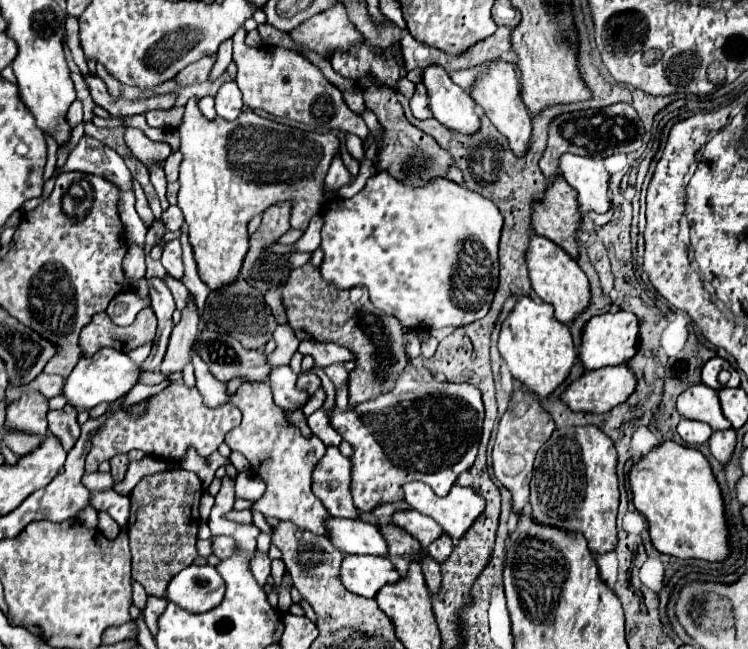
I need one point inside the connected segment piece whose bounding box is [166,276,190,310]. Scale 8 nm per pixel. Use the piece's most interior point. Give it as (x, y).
(181, 295)

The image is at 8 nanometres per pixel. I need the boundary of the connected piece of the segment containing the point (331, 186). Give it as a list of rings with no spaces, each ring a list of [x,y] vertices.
[[[337,155],[328,170],[328,176],[326,176],[326,192],[328,190],[340,190],[342,186],[346,186],[350,182],[352,182],[352,176],[346,170],[340,155]]]

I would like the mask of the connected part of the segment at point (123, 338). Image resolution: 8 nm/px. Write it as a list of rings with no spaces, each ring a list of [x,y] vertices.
[[[151,307],[141,310],[130,326],[116,326],[106,312],[94,316],[94,320],[82,330],[80,348],[84,356],[96,354],[100,348],[114,348],[130,352],[155,339],[157,318]]]

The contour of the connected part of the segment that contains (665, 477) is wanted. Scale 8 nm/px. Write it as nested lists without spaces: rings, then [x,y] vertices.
[[[672,440],[662,442],[632,466],[630,486],[634,508],[646,516],[648,532],[658,552],[706,562],[722,562],[732,554],[722,490],[700,450]]]

